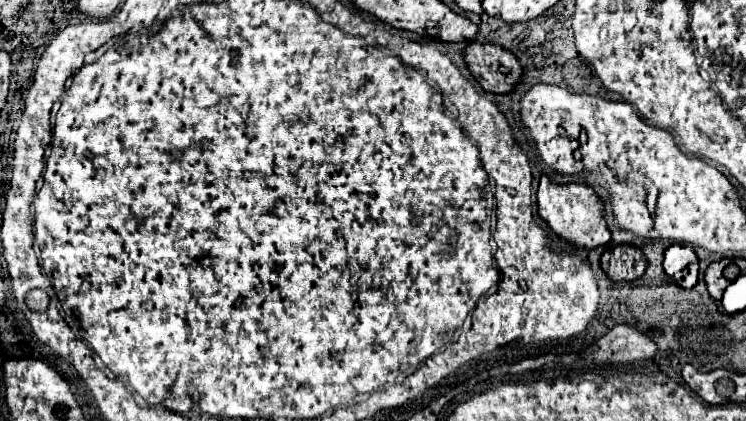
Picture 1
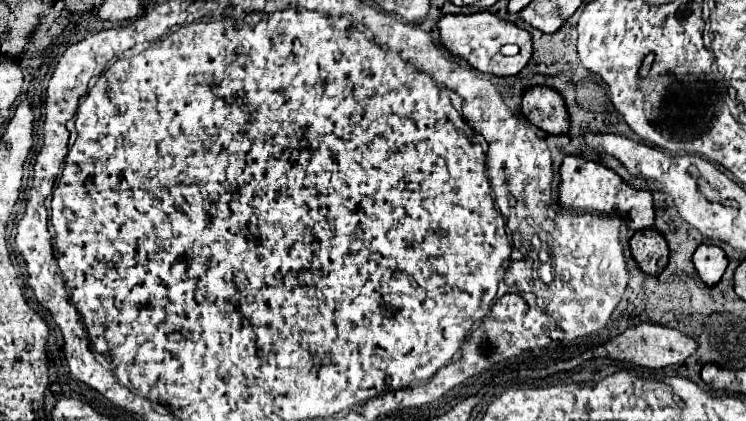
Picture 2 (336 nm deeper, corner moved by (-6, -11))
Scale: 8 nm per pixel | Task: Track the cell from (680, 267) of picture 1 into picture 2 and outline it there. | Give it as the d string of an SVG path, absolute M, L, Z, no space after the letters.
M699 245L693 255L695 269L707 285L717 285L727 269L727 255L717 245Z

